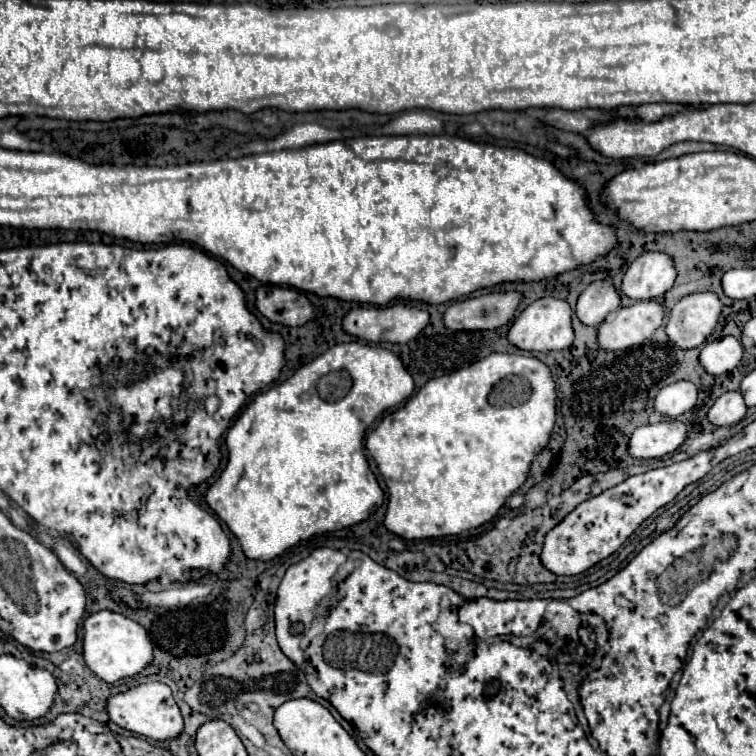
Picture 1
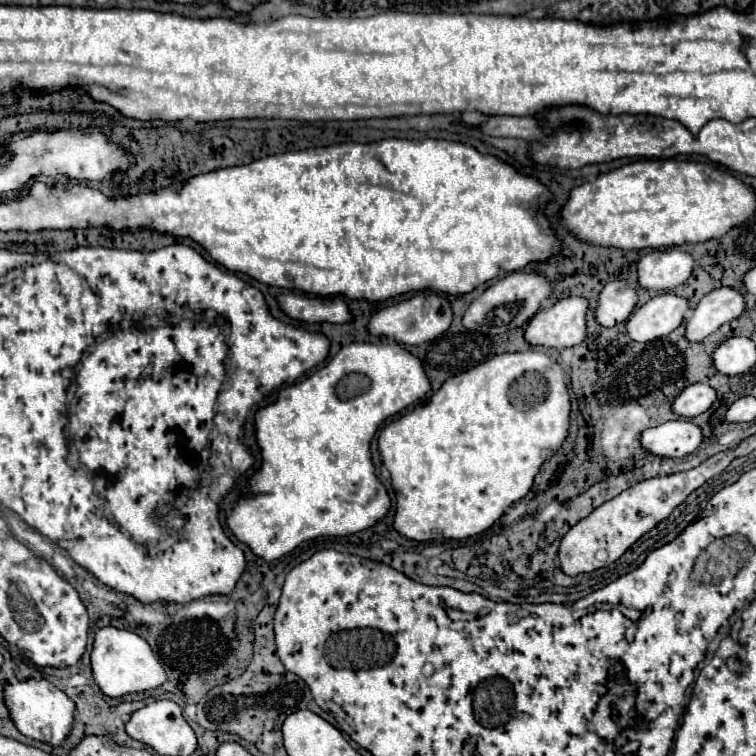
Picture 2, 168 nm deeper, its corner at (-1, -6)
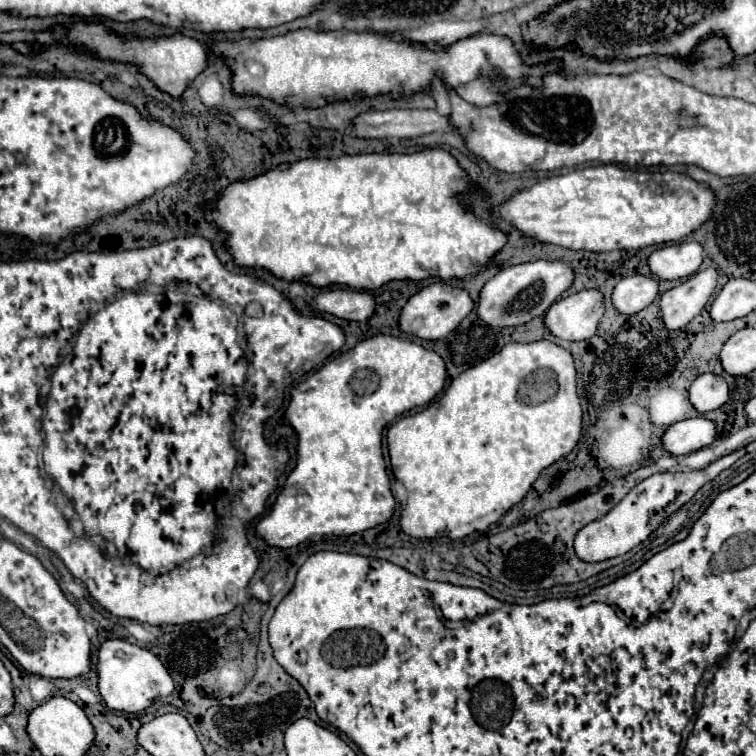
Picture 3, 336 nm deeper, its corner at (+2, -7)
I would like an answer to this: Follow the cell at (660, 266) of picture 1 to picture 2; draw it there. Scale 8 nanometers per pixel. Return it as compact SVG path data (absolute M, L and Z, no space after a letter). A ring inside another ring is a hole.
M679 248L653 250L639 260L639 284L647 290L673 290L693 272L695 260Z

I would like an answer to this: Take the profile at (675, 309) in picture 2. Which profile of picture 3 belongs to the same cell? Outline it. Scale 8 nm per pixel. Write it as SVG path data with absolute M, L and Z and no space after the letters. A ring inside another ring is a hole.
M704 269L692 275L688 281L662 293L658 299L658 319L664 325L664 329L678 331L692 317L696 317L706 307L716 287L716 279L718 273L714 269Z

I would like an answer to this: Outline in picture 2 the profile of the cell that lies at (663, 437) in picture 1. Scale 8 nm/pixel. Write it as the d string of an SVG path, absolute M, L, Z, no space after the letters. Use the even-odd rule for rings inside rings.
M673 420L661 426L649 428L641 436L645 450L665 456L665 458L683 458L693 454L703 442L703 432L691 420Z

